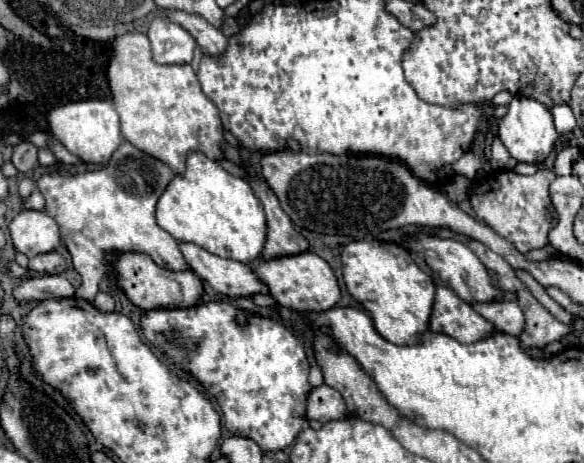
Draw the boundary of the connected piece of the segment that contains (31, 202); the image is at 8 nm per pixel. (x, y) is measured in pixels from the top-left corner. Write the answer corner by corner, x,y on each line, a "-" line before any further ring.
31,192
31,196
27,196
23,202
21,202
23,210
45,210
45,200
41,196
41,192

